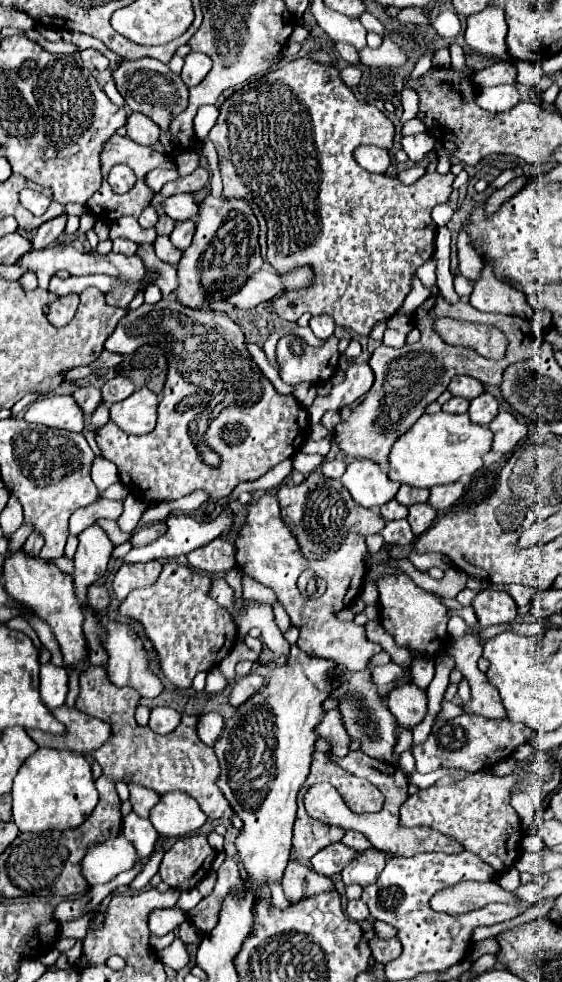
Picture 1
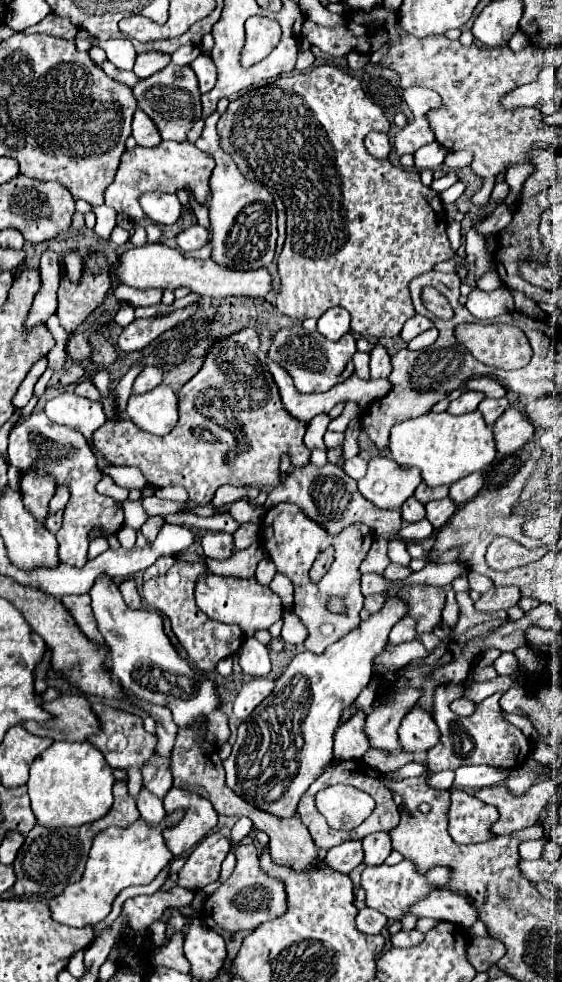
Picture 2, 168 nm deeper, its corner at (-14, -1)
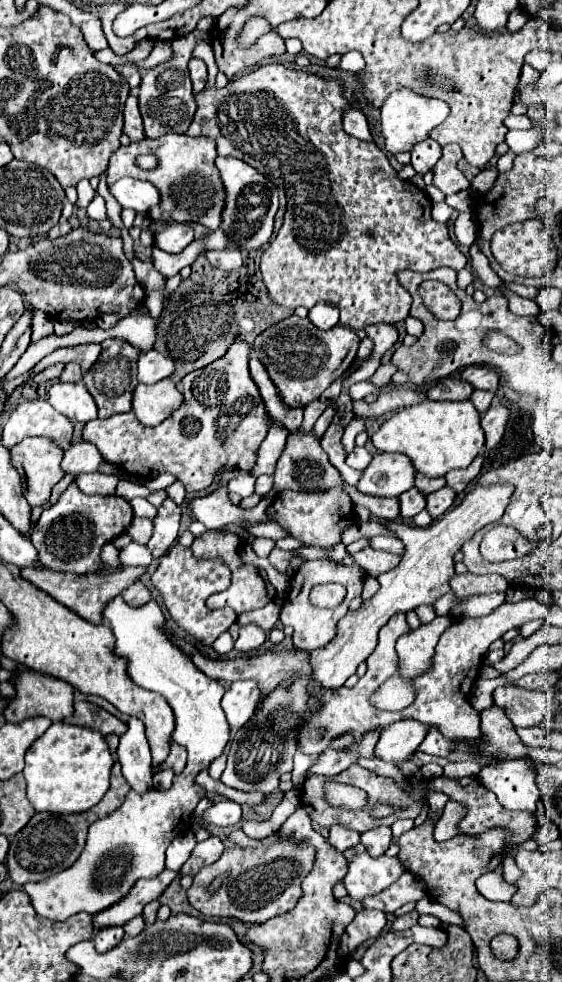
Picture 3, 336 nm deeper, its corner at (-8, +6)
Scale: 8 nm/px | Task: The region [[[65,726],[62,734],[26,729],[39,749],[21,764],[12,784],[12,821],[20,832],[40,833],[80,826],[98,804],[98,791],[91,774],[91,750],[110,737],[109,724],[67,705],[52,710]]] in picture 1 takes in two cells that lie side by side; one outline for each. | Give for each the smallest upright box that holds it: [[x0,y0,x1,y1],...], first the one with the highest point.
[[26,705,110,756],[12,747,98,833]]

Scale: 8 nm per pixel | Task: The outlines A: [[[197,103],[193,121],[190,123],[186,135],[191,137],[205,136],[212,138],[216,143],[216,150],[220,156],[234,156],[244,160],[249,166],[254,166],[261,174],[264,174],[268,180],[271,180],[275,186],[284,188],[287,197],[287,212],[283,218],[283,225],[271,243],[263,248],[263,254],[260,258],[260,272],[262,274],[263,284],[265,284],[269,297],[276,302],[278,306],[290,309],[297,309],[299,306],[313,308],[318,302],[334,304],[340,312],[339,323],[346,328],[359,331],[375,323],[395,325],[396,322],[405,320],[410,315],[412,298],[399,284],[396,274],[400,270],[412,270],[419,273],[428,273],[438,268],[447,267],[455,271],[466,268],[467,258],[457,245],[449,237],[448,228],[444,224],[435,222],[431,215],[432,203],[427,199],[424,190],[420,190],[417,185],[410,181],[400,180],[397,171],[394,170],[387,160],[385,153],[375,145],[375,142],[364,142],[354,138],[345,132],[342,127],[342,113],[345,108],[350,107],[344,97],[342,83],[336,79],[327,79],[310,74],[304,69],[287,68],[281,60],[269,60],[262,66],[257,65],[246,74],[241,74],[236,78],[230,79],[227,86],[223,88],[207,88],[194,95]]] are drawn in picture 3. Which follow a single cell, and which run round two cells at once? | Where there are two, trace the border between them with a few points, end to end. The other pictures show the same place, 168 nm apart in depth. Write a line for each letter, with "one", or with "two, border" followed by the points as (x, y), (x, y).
A: one

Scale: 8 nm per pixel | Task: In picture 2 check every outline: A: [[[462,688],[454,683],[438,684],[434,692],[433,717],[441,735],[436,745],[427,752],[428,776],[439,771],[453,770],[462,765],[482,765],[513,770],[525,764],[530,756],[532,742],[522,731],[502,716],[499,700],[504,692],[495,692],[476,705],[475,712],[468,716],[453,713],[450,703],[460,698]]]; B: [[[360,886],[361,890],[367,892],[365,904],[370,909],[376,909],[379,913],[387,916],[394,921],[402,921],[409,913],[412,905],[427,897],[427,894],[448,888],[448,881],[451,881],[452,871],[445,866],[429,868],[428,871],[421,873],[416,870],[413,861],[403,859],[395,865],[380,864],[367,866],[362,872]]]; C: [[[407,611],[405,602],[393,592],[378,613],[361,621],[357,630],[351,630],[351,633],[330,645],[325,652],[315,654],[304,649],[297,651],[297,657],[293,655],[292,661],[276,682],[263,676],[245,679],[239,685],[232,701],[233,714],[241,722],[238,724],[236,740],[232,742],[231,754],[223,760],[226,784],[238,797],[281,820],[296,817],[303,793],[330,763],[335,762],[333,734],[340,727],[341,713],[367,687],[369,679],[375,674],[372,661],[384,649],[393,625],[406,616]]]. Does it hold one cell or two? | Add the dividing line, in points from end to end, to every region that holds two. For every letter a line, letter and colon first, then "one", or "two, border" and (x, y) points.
A: one
B: one
C: two, border (275, 682), (272, 690), (241, 721)

